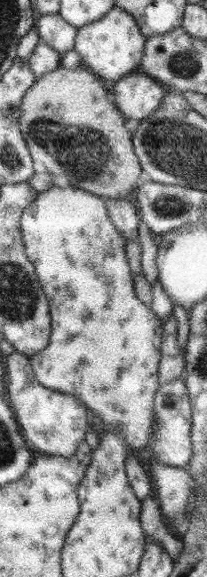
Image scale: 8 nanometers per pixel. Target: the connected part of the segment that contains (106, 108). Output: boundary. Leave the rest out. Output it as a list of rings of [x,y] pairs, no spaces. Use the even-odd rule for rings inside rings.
[[[59,67],[43,74],[36,78],[23,96],[19,127],[32,161],[42,163],[55,179],[64,184],[77,185],[103,199],[119,199],[137,188],[145,177],[133,151],[132,133],[125,128],[126,119],[115,106],[115,101],[111,101],[113,93],[107,93],[103,87],[100,79],[83,67]]]

